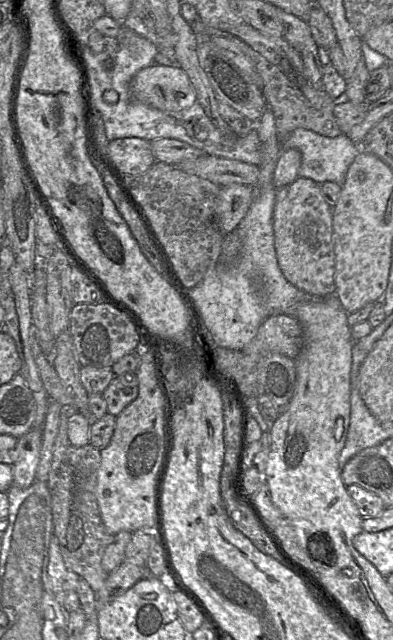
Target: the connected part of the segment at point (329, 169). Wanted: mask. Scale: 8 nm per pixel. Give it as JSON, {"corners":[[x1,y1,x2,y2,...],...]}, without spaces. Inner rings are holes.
{"corners":[[304,128,295,129,281,142,281,150,296,148,301,152,301,165,298,175,322,184,325,181,342,183,347,170,361,151,360,143,354,143,345,133,336,137,326,137]]}

